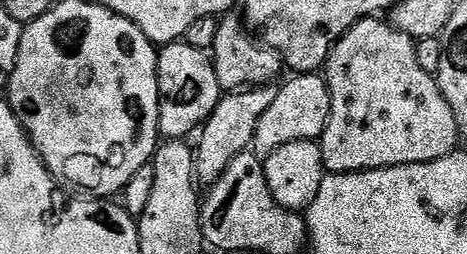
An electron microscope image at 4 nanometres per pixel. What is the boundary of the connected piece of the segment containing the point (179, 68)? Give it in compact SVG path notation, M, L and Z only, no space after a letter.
M184 42L167 44L158 53L158 130L166 140L180 140L197 133L216 110L224 93L216 82L214 61L209 51L201 52Z

